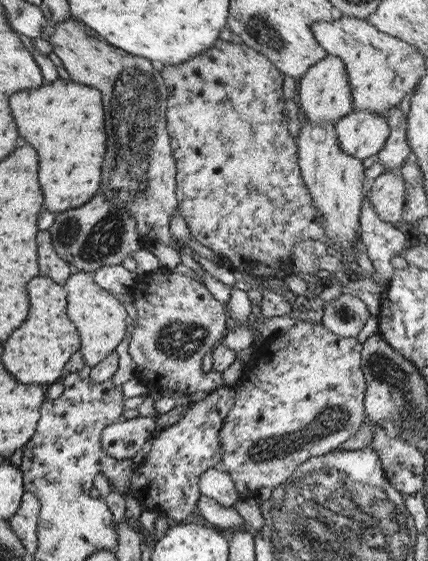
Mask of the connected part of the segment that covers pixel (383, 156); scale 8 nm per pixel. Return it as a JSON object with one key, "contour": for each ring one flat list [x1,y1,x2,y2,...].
{"contour":[[398,105,393,106,385,113,389,134,381,150,377,152,378,162,383,166,383,173,390,173,393,168,402,166,403,162,411,157,411,150,405,142,406,116]]}

